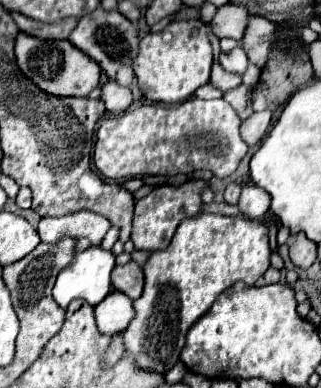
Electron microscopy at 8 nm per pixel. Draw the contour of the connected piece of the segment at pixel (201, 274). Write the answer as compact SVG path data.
M206 212L194 218L184 218L172 238L172 244L164 250L152 252L152 256L144 266L146 286L142 298L134 302L136 316L128 324L124 334L126 352L130 352L136 358L136 362L140 362L140 366L148 370L168 372L180 360L180 350L184 346L184 338L190 326L196 320L200 320L212 308L216 298L234 282L244 280L246 284L252 286L270 268L270 254L272 250L268 246L268 228L264 222L240 216L232 218L224 214L206 214Z

